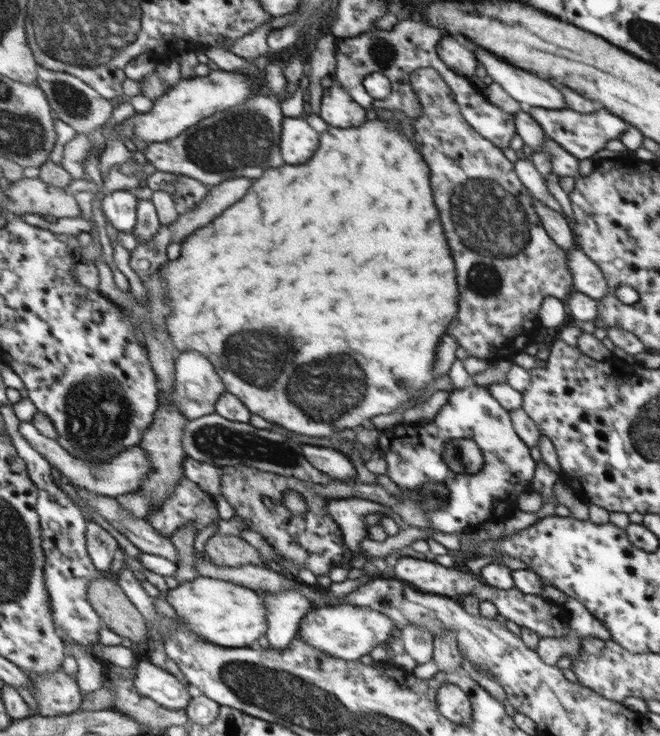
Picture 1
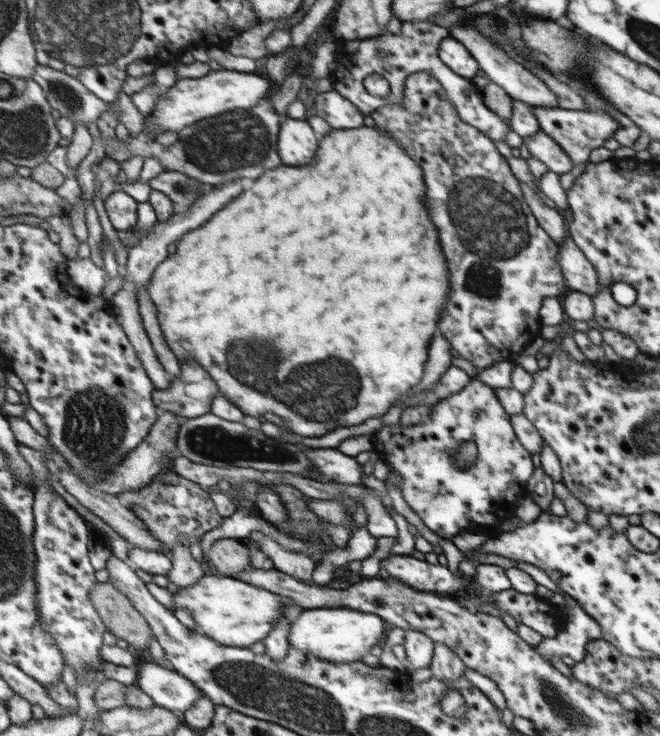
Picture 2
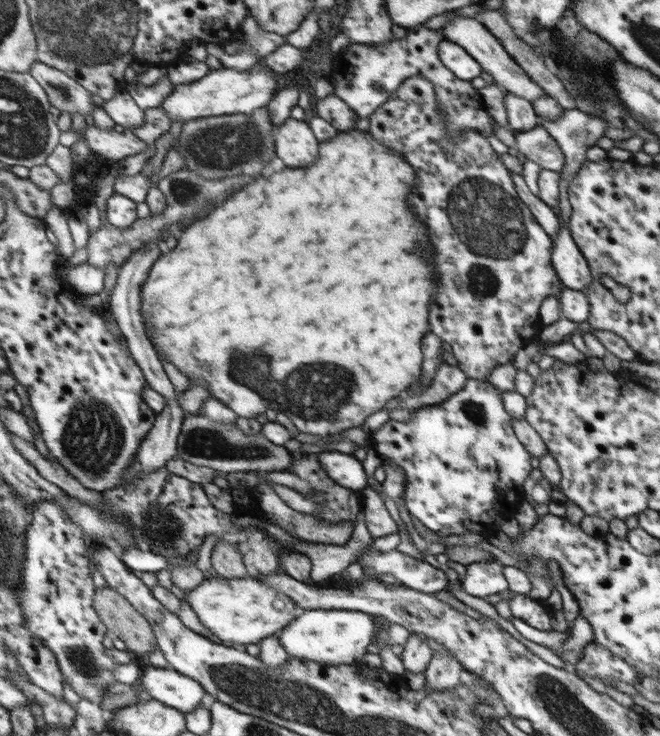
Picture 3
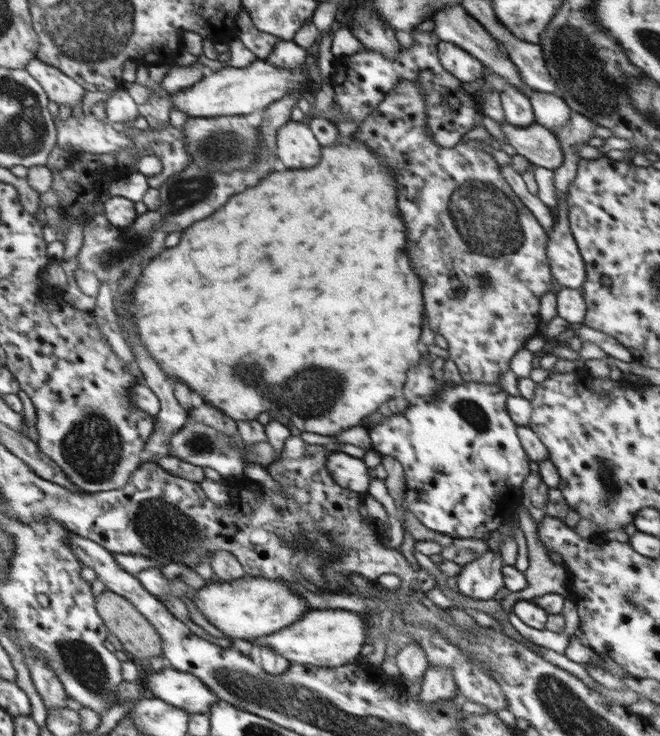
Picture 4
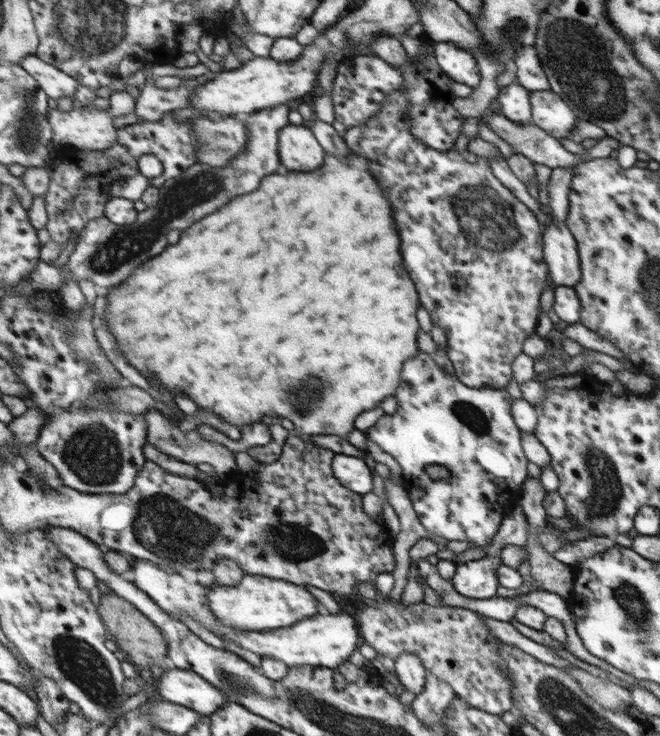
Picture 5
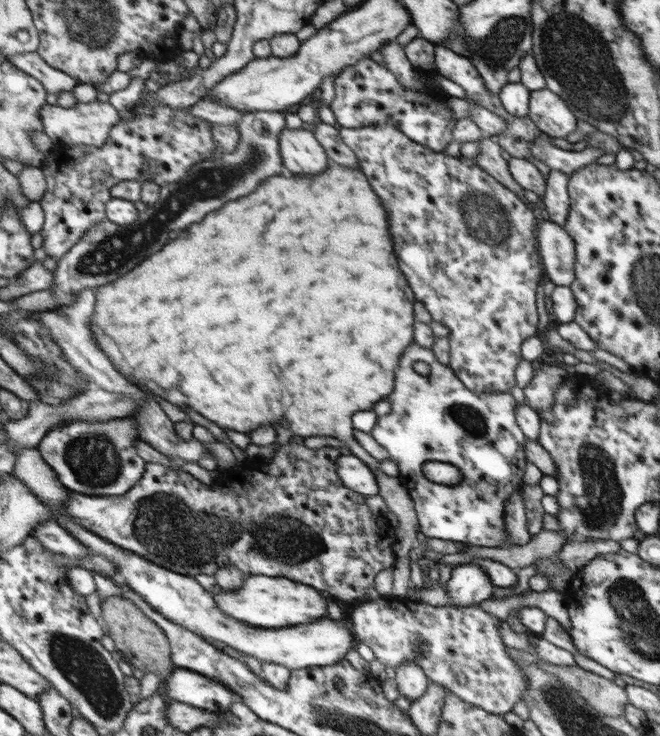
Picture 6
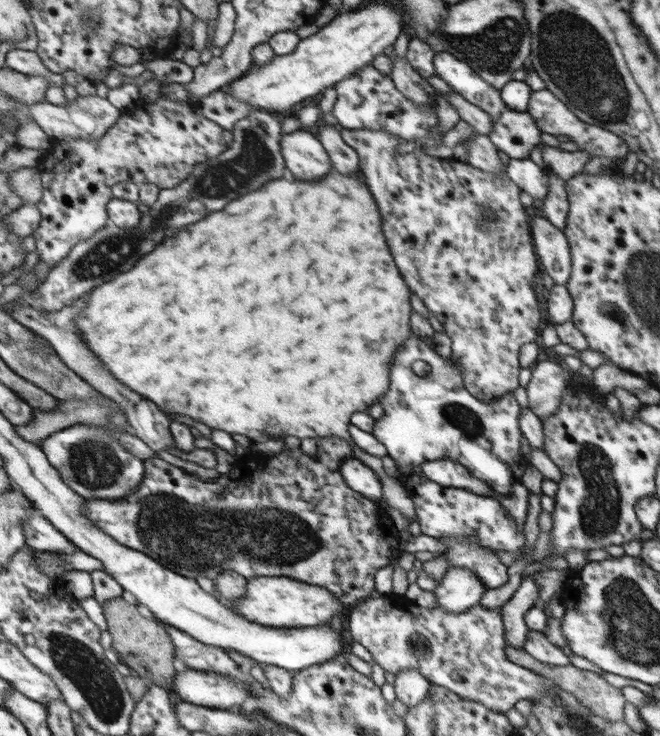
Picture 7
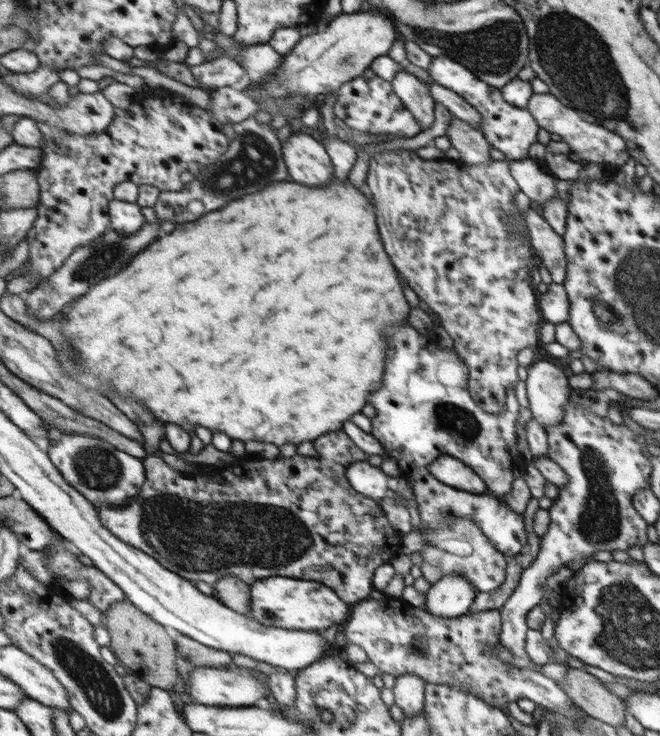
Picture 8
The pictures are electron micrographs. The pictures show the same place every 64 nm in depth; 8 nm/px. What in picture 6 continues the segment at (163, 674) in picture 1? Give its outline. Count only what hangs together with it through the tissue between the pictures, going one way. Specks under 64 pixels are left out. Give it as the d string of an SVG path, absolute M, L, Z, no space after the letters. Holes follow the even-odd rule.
M176 668L167 677L164 691L171 701L182 702L210 712L221 713L235 702L240 702L240 696L234 696L227 686L190 669Z

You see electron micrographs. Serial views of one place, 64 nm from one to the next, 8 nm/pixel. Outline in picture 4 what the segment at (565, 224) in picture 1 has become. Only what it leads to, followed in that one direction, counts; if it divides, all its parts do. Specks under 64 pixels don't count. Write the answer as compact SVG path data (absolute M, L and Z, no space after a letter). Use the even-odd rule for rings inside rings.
M502 165L503 177L510 182L510 186L516 194L521 196L522 202L529 206L529 209L536 216L537 222L540 222L546 230L552 230L554 228L554 216L550 212L549 206L544 204L537 196L532 195L526 188L526 183L522 179L522 175L514 170L514 167L510 165Z

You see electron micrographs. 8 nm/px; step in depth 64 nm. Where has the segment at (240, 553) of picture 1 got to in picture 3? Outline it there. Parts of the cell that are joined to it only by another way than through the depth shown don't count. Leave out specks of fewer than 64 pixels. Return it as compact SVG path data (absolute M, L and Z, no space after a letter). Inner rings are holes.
M218 542L211 553L211 564L218 577L239 579L248 576L242 554L229 542Z

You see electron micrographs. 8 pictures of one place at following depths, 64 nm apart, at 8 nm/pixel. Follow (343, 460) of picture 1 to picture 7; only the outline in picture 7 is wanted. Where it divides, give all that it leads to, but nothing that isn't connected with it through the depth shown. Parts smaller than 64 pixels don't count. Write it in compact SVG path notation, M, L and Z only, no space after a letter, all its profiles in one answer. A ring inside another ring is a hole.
M346 458L341 463L339 471L346 485L355 492L375 500L380 499L380 496L382 496L382 484L380 484L378 476L368 466L364 466L360 460Z

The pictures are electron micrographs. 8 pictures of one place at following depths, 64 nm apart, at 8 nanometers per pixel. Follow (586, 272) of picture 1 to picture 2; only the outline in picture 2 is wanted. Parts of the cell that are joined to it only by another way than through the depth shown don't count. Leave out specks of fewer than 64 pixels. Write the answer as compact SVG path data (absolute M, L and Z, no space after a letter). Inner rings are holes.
M567 236L560 244L559 263L570 290L582 292L591 297L601 290L595 266L570 236Z

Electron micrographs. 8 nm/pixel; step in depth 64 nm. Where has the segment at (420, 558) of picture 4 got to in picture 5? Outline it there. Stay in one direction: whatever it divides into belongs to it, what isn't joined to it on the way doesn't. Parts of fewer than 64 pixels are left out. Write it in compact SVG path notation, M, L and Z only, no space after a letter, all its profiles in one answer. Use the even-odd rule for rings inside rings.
M425 558L421 559L417 564L420 572L419 575L421 575L426 581L426 584L428 584L433 590L435 590L438 596L442 598L443 605L449 607L467 608L468 610L478 612L480 615L495 618L496 620L503 620L504 622L508 622L512 617L515 616L515 610L521 604L538 607L540 610L545 611L547 615L553 616L554 618L557 618L563 623L565 627L565 632L567 634L566 650L572 653L574 657L592 665L598 666L601 669L612 673L613 676L622 676L622 674L626 674L626 672L622 672L622 670L614 668L614 666L608 664L608 662L606 662L605 660L602 660L601 658L596 658L596 656L590 654L590 652L587 651L585 644L582 642L580 636L578 636L575 624L572 622L572 615L568 607L569 601L567 601L565 598L562 598L559 594L546 591L530 591L527 595L518 597L518 599L516 597L506 598L498 596L487 599L469 599L465 596L462 596L461 594L458 594L458 592L454 590L452 582L443 579L439 574L437 567L431 565Z

